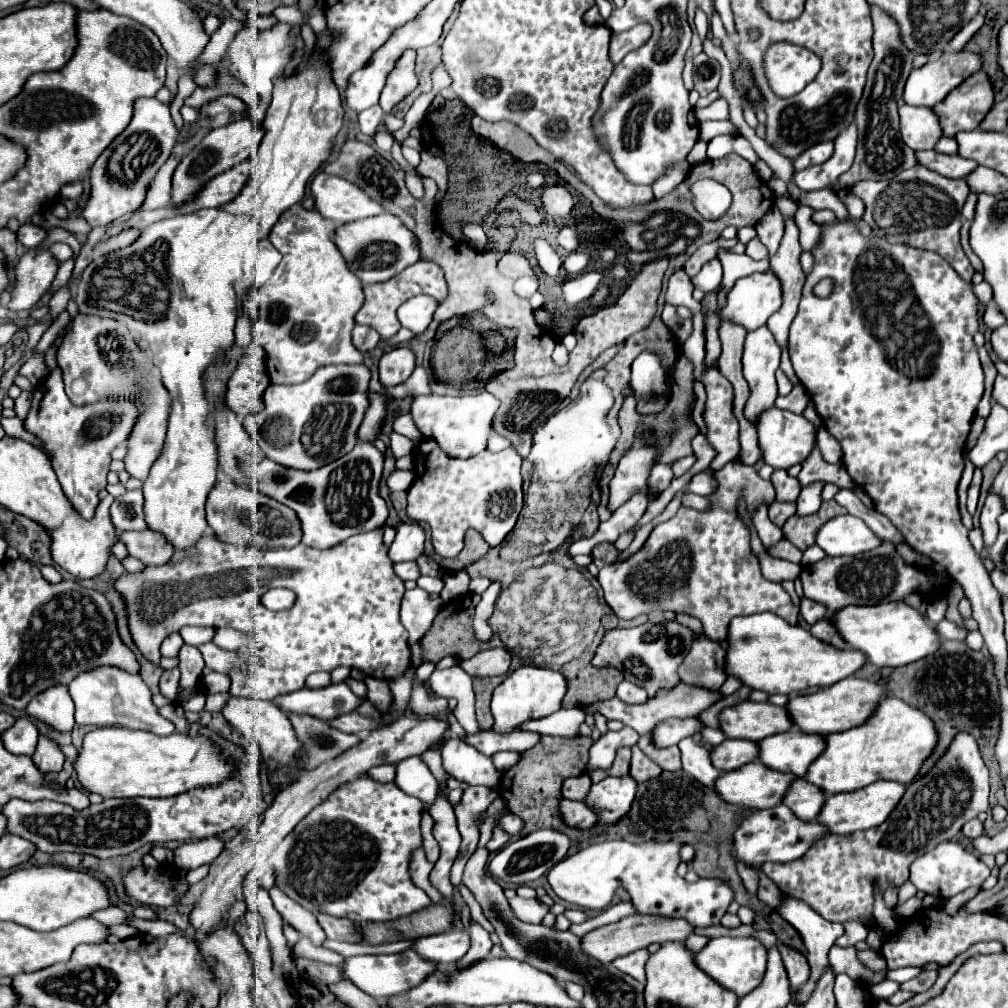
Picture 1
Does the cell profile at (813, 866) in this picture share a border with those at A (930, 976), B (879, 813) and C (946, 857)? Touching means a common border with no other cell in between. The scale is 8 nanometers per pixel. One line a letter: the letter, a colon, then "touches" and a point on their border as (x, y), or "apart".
A: apart
B: touches (874, 826)
C: touches (925, 853)

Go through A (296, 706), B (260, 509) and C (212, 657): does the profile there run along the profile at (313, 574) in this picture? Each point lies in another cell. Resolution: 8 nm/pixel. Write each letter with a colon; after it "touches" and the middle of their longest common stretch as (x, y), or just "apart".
A: touches (288, 693)
B: touches (249, 545)
C: touches (239, 663)

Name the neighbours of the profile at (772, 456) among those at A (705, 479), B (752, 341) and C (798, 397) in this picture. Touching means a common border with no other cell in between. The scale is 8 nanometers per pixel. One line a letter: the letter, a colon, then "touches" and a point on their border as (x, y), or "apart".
A: apart
B: touches (761, 413)
C: touches (787, 410)

